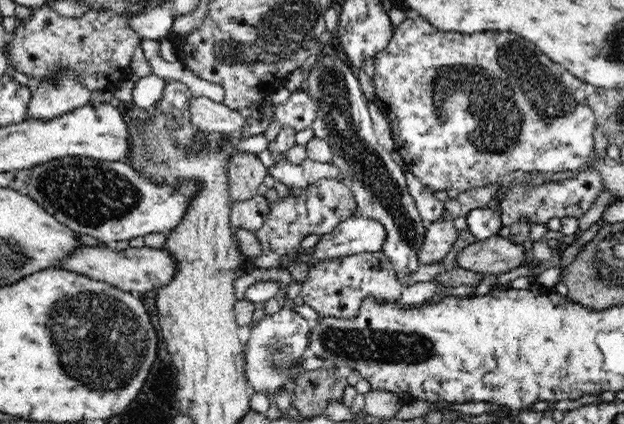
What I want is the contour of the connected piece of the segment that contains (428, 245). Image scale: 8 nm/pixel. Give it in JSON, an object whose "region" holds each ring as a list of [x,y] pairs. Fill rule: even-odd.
{"region":[[[435,220],[425,230],[422,244],[418,249],[421,264],[435,264],[451,253],[451,247],[457,239],[457,229],[452,220]]]}

